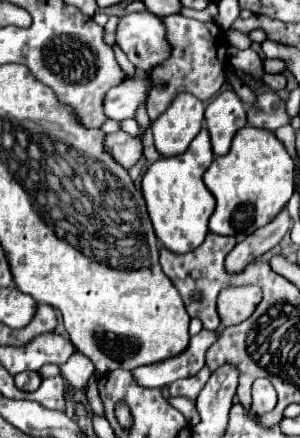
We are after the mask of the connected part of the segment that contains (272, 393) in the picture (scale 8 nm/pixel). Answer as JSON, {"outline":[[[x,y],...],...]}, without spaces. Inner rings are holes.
{"outline":[[[266,379],[254,381],[252,385],[252,413],[264,415],[264,413],[272,411],[276,407],[276,401],[278,401],[278,395],[270,381],[266,381]]]}

